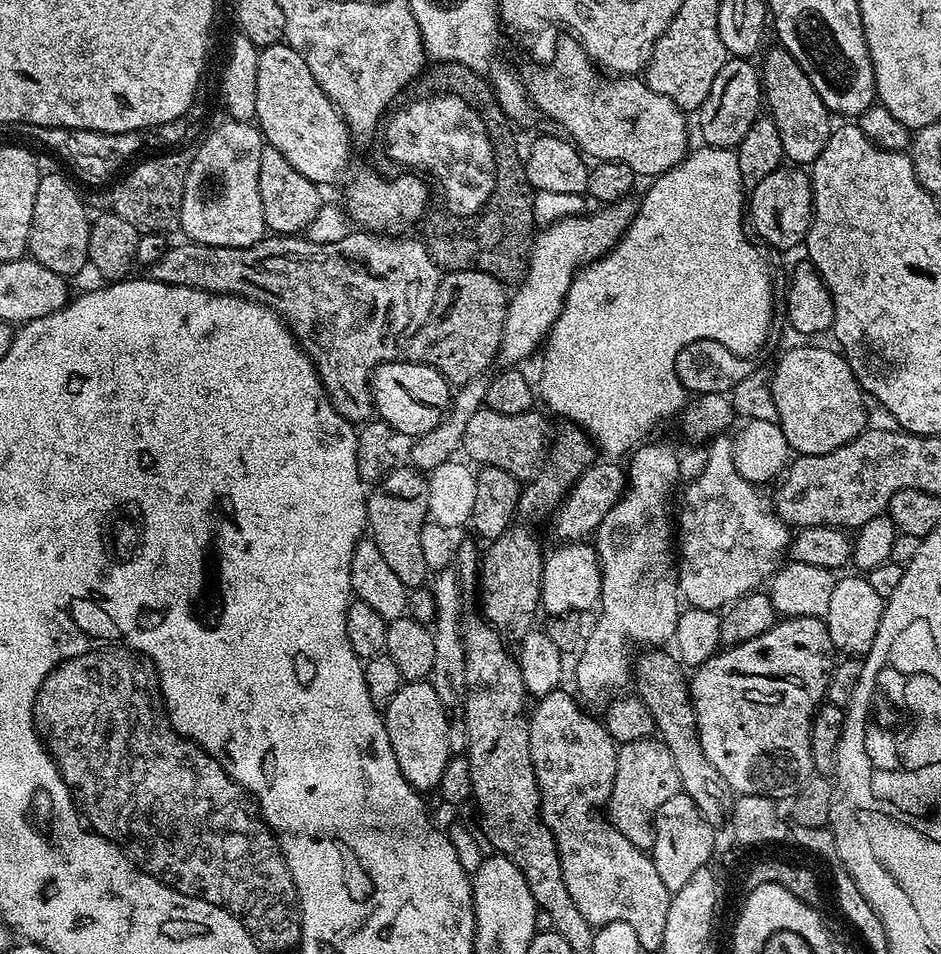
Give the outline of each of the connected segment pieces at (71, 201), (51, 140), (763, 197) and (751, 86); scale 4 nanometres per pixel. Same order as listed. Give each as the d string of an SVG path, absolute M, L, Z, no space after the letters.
M45 171L38 182L38 194L34 194L34 214L28 235L28 252L31 259L46 266L46 270L54 270L54 274L65 278L73 278L83 268L89 267L88 243L92 225L90 215L84 209L84 200L76 193L77 185L61 172Z
M33 124L19 125L18 132L24 136L33 136L38 143L45 144L54 155L61 156L68 163L67 171L81 185L83 185L82 183L104 184L108 179L111 181L113 178L119 177L129 167L130 162L135 161L141 155L141 153L139 154L140 147L144 144L145 136L143 131L95 132L81 128L47 128Z
M781 166L755 181L750 188L750 224L772 248L796 248L805 243L812 225L812 181L804 170Z
M729 58L718 70L706 102L698 110L700 116L700 136L709 148L739 148L742 138L762 112L762 76L748 58Z

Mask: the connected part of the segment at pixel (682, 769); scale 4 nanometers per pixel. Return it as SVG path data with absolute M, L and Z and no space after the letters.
M644 650L634 660L634 692L650 710L656 723L655 735L665 744L674 758L682 791L702 810L704 816L713 822L727 821L732 815L734 793L731 786L710 766L710 758L702 750L698 734L698 718L692 705L692 689L689 677L679 660L671 651Z

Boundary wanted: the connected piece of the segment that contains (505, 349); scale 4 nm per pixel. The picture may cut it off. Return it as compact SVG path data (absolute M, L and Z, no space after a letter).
M625 198L618 204L597 207L597 212L589 211L585 215L541 227L533 235L523 277L515 285L516 293L513 291L508 298L508 313L502 326L498 353L499 359L508 363L505 365L519 365L516 364L519 360L526 359L536 347L539 349L545 343L554 322L560 317L564 299L576 273L608 255L631 226L637 205L630 201Z

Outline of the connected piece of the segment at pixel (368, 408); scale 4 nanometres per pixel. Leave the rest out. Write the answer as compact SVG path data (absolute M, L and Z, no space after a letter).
M352 230L349 231L346 238L342 238L333 244L312 244L306 238L268 238L261 243L254 246L246 246L245 248L206 246L205 244L193 244L191 242L183 242L184 244L173 243L162 254L162 258L158 258L158 262L154 262L150 266L150 276L151 279L163 284L197 288L203 292L217 292L223 296L241 296L244 300L253 300L259 304L266 305L268 308L275 308L281 320L291 328L292 335L296 337L303 352L308 355L309 360L316 367L316 375L320 377L322 386L328 394L328 401L334 406L334 410L338 410L338 414L342 414L342 418L346 418L349 424L360 426L365 422L371 421L374 416L372 389L370 387L370 373L372 369L377 368L380 364L386 364L390 360L397 359L398 352L396 352L396 347L399 344L401 347L402 337L405 333L421 318L431 316L432 307L438 294L438 286L442 279L441 269L438 267L436 261L433 260L431 252L428 251L427 244L421 242L419 239L416 239L417 241L400 239L404 238L385 238L383 235L371 234L366 230Z

